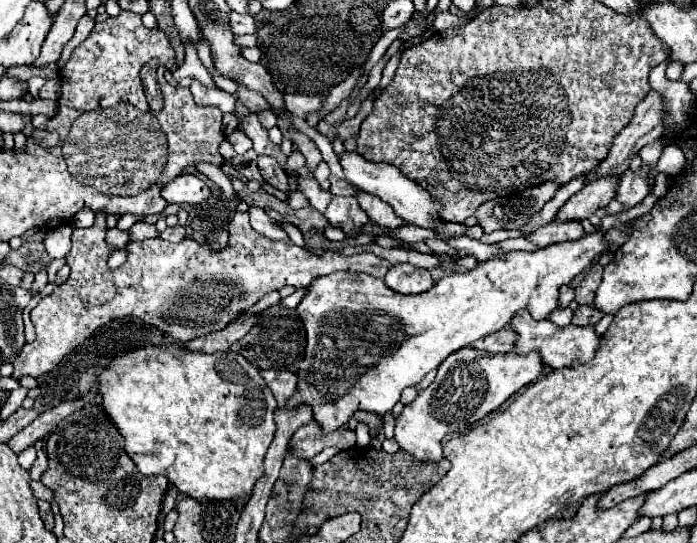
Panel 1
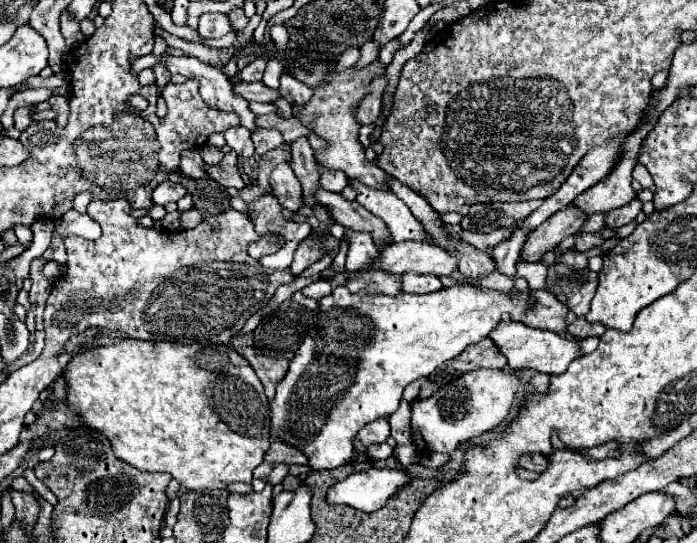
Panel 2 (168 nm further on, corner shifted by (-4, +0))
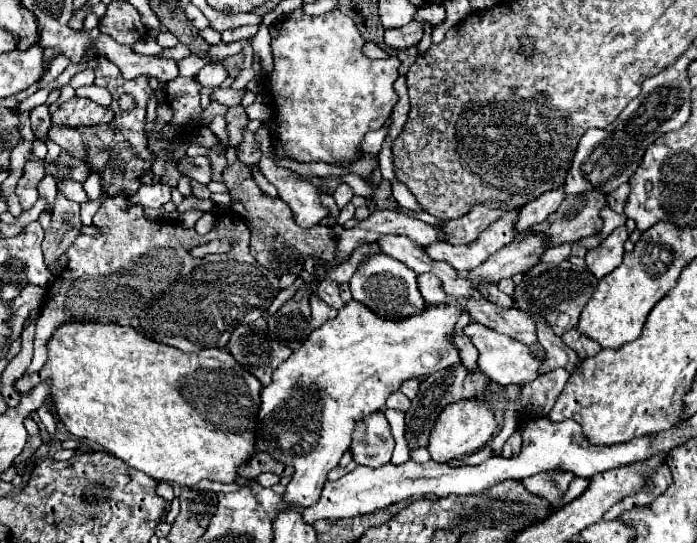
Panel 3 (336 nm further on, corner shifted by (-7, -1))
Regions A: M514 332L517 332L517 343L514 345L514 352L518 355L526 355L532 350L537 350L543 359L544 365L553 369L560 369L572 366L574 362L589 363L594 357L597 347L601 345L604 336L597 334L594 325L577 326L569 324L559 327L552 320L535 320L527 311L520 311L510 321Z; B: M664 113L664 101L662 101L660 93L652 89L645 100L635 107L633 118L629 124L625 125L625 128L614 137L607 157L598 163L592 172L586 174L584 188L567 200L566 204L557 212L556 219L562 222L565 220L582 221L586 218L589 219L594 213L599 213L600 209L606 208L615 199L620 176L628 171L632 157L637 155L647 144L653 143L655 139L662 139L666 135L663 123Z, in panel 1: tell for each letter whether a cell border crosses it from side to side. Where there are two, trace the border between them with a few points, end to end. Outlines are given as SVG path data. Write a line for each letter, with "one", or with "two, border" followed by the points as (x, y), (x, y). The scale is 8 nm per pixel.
A: one
B: two, border (619, 176), (607, 174), (586, 181)

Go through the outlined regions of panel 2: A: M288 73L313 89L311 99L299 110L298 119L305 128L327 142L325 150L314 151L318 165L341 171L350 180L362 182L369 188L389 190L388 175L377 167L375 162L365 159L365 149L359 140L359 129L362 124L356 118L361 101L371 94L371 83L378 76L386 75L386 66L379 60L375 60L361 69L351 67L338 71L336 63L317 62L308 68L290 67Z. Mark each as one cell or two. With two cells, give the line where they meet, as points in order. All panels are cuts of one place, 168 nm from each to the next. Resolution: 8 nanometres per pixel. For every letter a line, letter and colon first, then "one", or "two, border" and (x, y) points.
A: one

